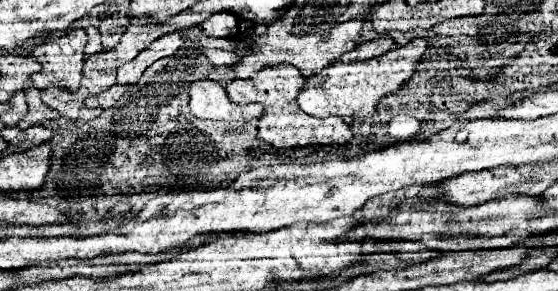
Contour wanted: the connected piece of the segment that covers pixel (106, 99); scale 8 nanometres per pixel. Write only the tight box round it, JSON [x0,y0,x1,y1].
[85,84,131,108]

